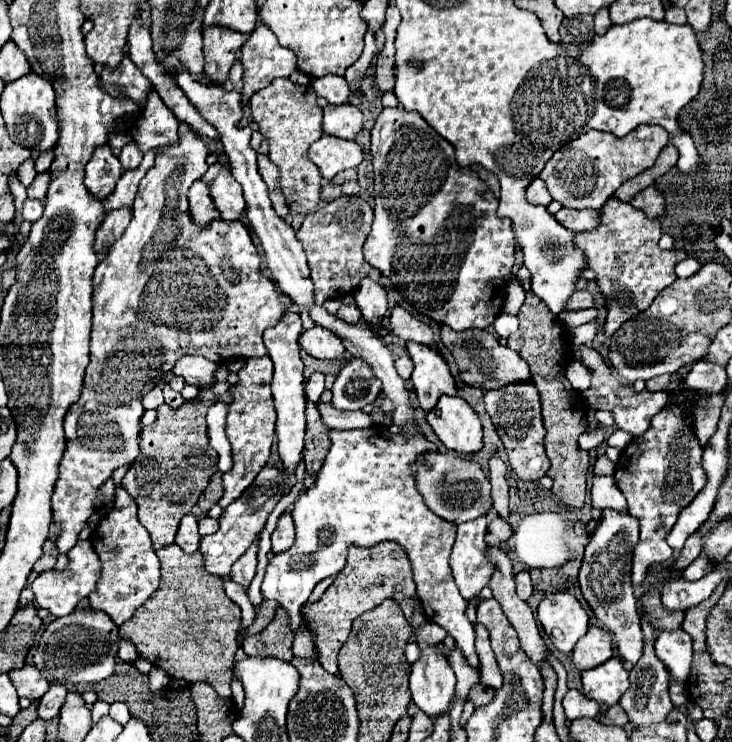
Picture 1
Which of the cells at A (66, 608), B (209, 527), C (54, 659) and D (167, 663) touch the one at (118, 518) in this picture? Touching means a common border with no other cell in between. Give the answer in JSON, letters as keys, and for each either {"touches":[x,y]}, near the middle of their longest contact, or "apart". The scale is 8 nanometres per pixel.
{"A":{"touches":[100,566]},"B":"apart","C":{"touches":[107,614]},"D":{"touches":[152,594]}}

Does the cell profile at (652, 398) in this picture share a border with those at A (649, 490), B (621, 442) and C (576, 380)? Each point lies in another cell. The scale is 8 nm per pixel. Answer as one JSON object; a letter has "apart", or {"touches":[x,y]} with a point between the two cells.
{"A":{"touches":[650,421]},"B":{"touches":[626,432]},"C":{"touches":[587,368]}}

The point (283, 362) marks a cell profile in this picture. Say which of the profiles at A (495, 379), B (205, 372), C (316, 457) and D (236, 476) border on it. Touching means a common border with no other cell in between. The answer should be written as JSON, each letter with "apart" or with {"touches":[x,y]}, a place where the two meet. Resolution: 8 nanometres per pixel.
{"A":"apart","B":"apart","C":{"touches":[303,443]},"D":{"touches":[272,394]}}

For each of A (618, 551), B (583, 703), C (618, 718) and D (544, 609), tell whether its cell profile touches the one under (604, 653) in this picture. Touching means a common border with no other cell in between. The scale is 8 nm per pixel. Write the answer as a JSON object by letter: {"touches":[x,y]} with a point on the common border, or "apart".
{"A":{"touches":[608,631]},"B":"apart","C":"apart","D":{"touches":[578,639]}}

